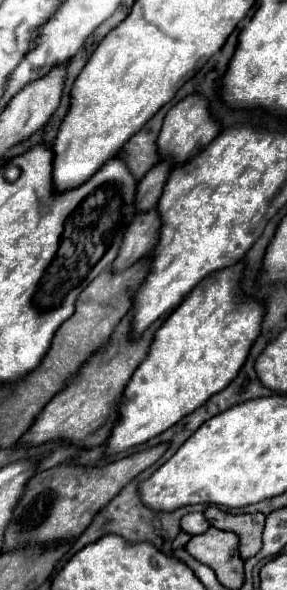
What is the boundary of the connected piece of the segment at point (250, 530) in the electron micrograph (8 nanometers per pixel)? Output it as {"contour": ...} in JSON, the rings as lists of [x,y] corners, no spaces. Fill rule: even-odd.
{"contour":[[[208,506],[204,510],[206,520],[220,528],[220,530],[232,530],[240,536],[240,556],[242,560],[248,560],[256,556],[262,548],[262,528],[264,528],[264,514],[226,514],[214,506]]]}

